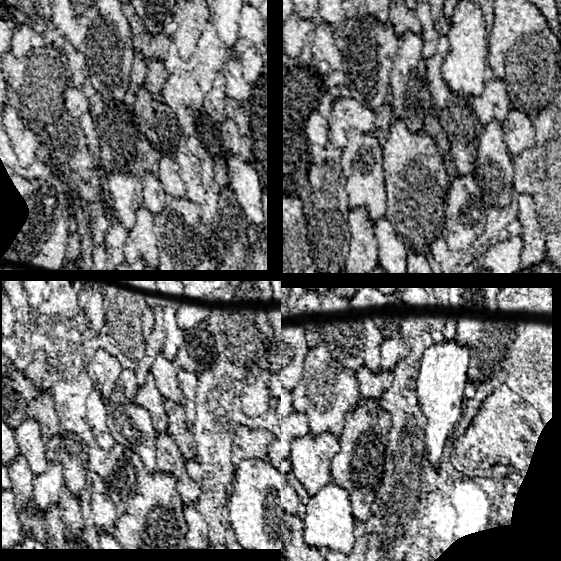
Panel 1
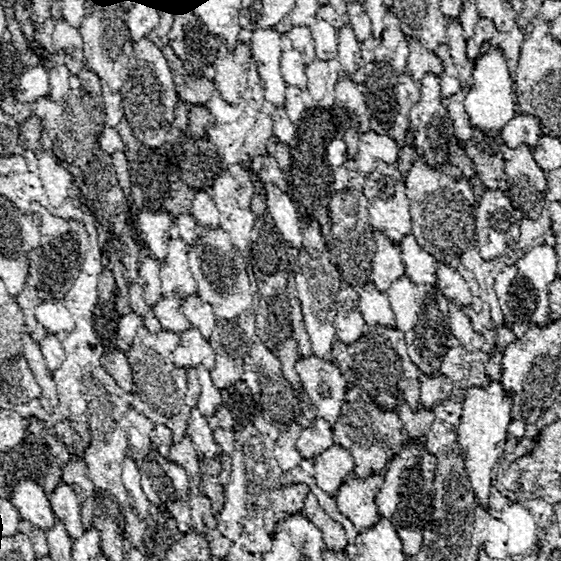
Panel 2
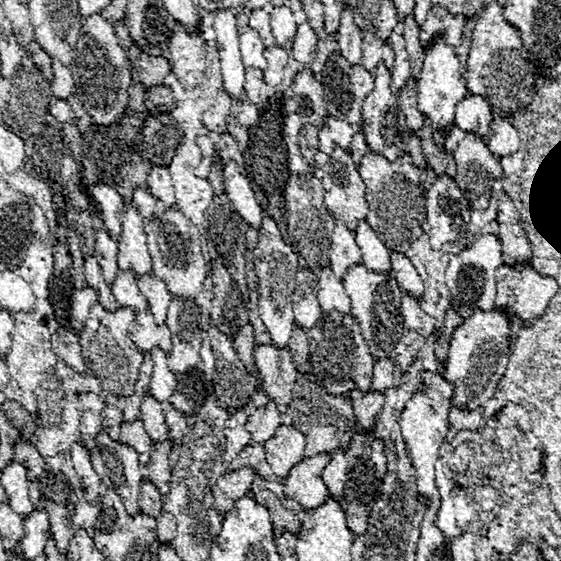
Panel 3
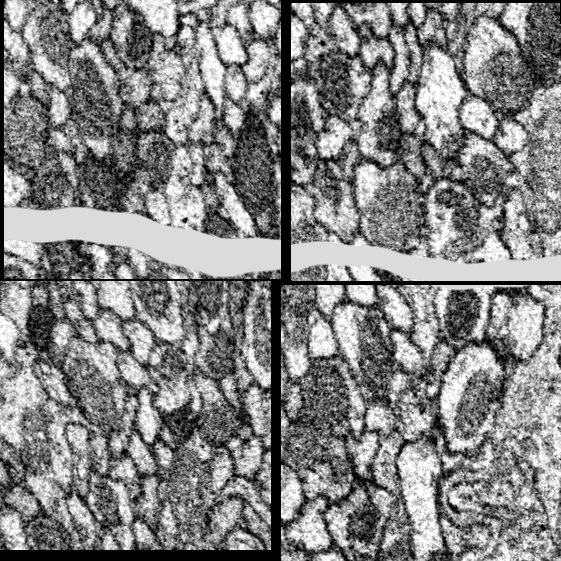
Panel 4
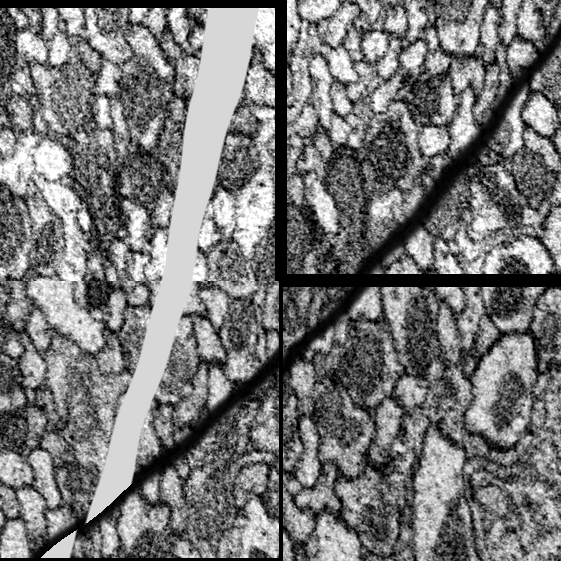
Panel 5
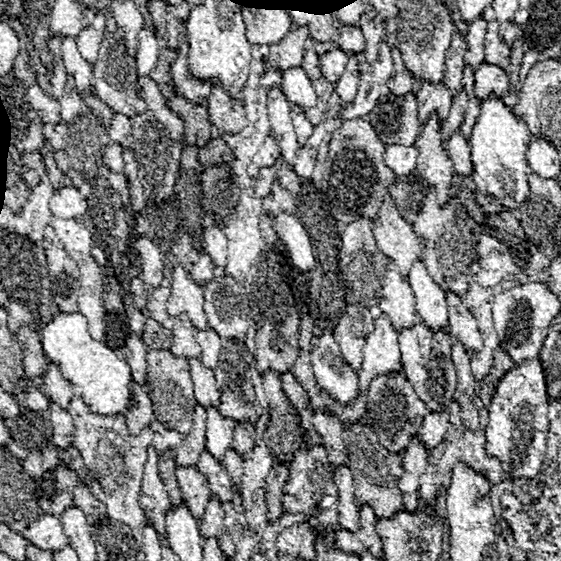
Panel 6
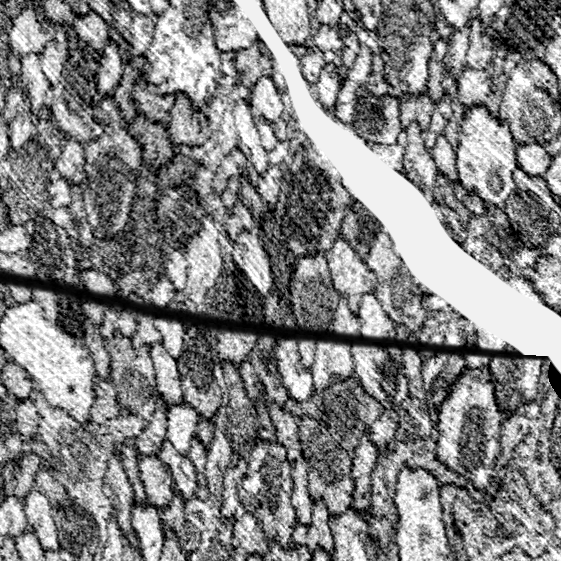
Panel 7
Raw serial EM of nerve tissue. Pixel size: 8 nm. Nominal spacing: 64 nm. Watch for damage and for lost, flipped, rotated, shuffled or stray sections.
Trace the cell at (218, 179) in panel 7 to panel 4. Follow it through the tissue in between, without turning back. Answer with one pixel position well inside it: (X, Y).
(202, 130)

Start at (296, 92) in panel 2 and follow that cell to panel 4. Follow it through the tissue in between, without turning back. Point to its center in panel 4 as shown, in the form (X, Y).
(236, 88)

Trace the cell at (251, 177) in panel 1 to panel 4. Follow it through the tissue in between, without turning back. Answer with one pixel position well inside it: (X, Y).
(230, 200)

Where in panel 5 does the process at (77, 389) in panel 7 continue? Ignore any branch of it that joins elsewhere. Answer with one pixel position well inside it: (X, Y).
(52, 290)

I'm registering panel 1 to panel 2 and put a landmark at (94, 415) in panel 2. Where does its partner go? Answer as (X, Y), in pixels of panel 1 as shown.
(65, 364)

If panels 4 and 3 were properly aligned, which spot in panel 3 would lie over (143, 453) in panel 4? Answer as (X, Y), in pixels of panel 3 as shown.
(157, 427)

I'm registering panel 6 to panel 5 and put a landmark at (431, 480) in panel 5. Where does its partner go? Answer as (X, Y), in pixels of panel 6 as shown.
(463, 497)

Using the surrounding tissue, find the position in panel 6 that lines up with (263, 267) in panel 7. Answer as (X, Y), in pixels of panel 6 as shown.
(307, 251)

